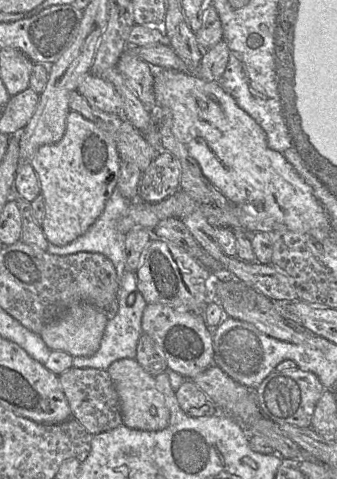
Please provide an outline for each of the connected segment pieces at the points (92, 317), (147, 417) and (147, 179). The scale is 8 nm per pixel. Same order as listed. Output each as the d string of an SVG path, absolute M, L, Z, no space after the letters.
M79 302L46 324L39 336L50 350L89 357L98 351L108 321L103 309Z
M119 359L107 369L120 400L122 423L131 429L159 431L169 425L170 411L164 395L157 389L155 378L147 373L135 359Z
M160 151L142 173L138 199L141 202L159 203L180 189L178 160L167 151Z

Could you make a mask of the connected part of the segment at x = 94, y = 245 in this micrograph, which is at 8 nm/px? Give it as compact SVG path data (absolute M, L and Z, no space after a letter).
M115 188L106 201L102 214L90 228L77 239L64 246L49 242L47 252L53 255L67 256L79 252L99 253L108 258L116 270L118 283L126 270L126 235L117 230L117 222L127 213L131 201L124 198Z

